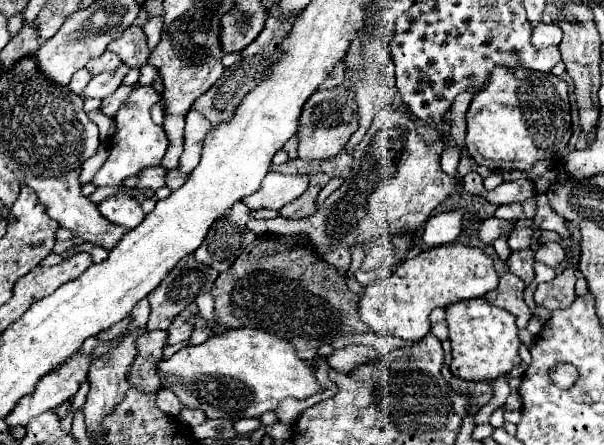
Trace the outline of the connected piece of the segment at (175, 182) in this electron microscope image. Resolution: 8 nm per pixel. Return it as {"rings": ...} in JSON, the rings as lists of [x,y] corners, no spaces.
{"rings":[[[169,170],[167,172],[167,188],[171,188],[171,190],[177,190],[181,184],[185,184],[187,182],[187,178],[189,178],[189,174],[185,174],[185,172],[181,172],[181,170]]]}

